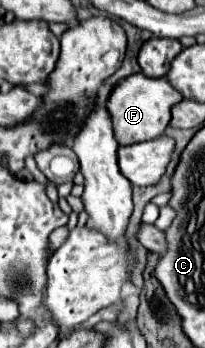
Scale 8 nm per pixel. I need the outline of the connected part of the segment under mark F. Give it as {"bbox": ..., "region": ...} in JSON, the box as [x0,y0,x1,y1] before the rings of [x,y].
{"bbox":[107,74,183,146],"region":[[[133,74],[121,80],[107,100],[107,112],[111,114],[113,132],[119,146],[129,146],[163,136],[171,120],[171,106],[181,100],[183,96],[169,84],[167,78],[149,78],[145,74]]]}

